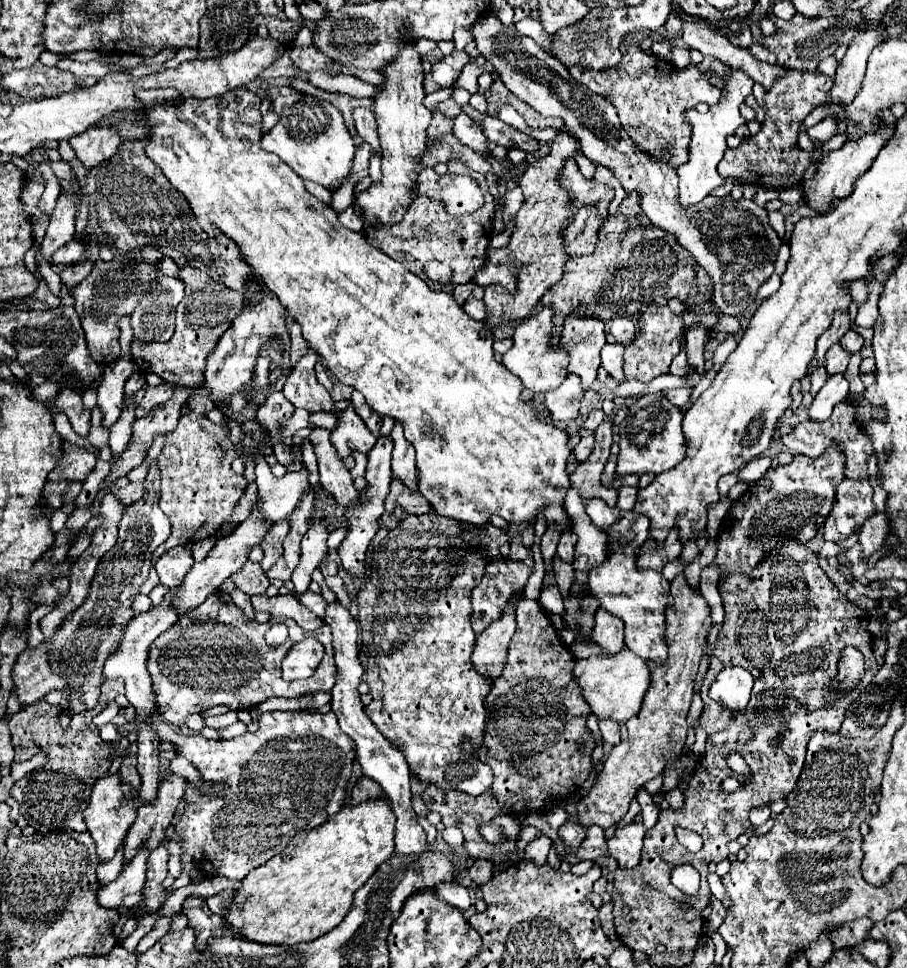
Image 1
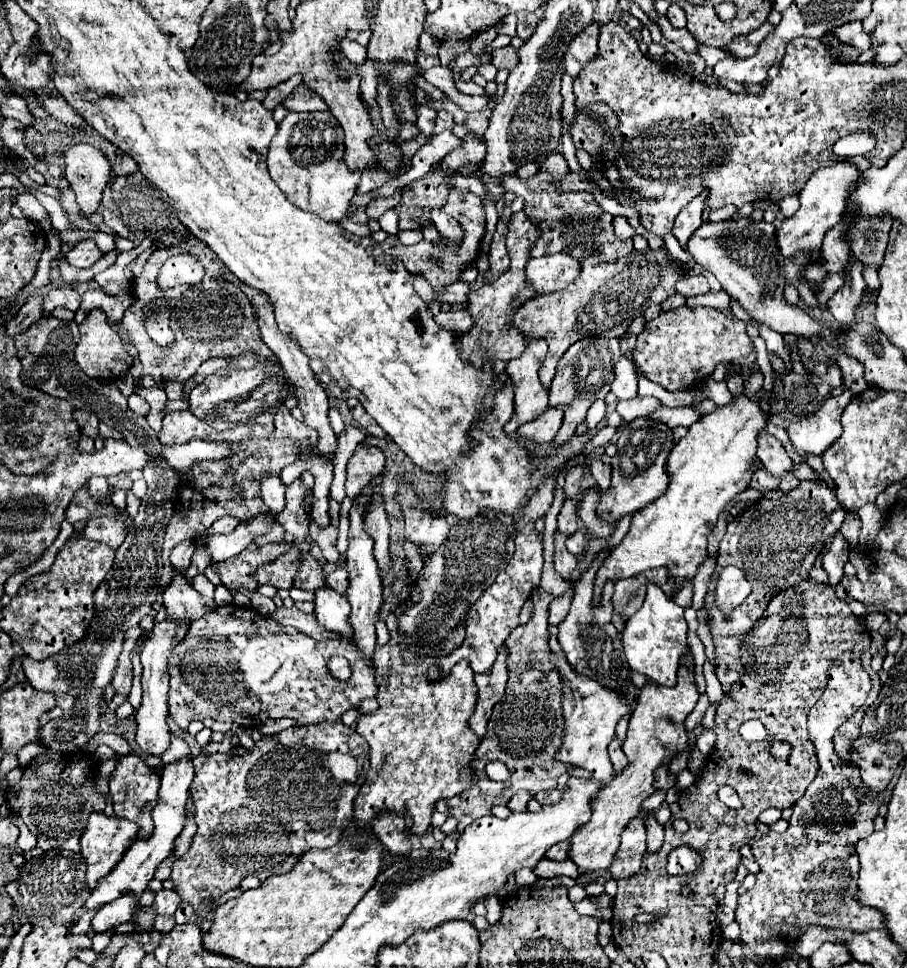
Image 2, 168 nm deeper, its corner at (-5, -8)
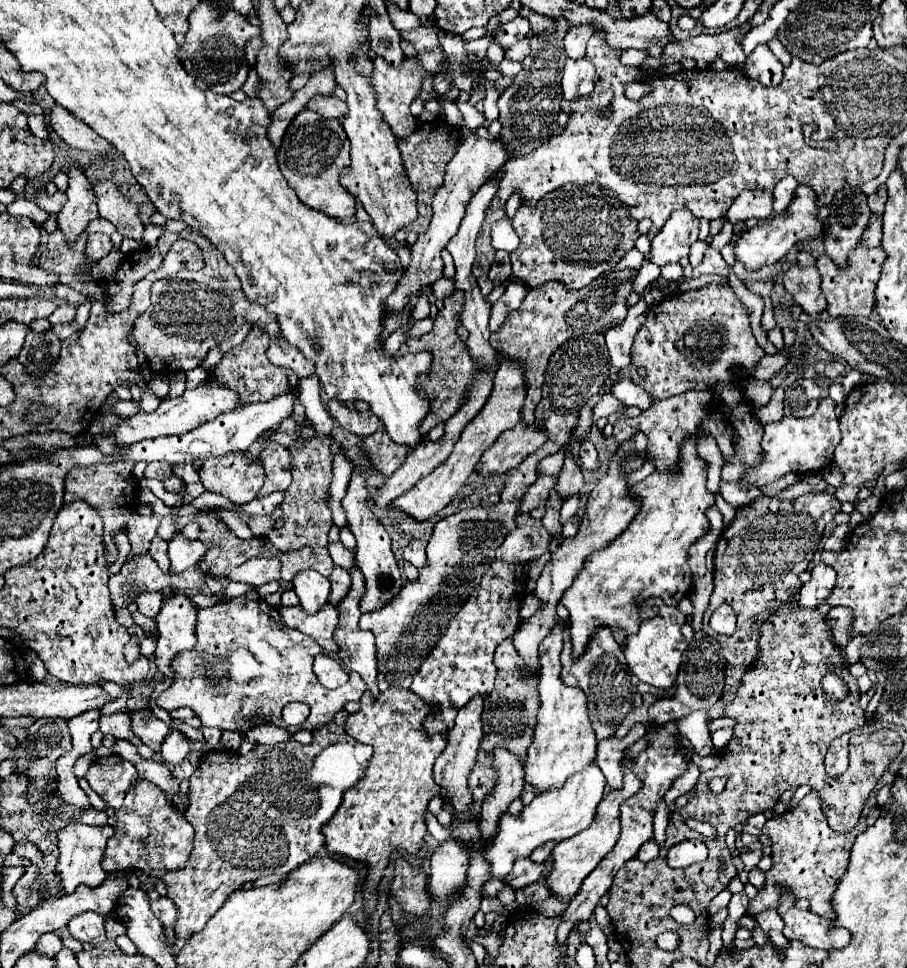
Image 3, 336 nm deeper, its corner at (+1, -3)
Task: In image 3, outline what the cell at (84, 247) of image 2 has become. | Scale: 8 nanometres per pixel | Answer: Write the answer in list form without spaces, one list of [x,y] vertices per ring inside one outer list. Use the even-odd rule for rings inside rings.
[[[89,234],[87,236],[87,256],[91,260],[101,260],[111,252],[111,238],[105,234]]]

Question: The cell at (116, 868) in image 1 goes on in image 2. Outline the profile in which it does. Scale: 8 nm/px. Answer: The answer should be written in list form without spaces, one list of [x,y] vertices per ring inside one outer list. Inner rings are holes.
[[[87,911],[87,913],[83,913],[79,919],[77,919],[77,923],[71,927],[71,933],[87,933],[89,929],[91,929],[91,919],[93,919],[93,915],[95,915],[95,911]]]

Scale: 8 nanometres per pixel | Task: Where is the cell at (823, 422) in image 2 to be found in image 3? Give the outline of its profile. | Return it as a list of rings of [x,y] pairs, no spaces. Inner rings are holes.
[[[827,396],[821,398],[817,412],[809,418],[783,418],[781,422],[767,424],[765,436],[761,440],[761,464],[749,468],[745,476],[741,478],[741,490],[749,488],[763,488],[779,478],[783,478],[787,472],[819,472],[827,468],[833,462],[833,450],[841,442],[841,430],[839,430],[839,418],[835,414],[835,402]]]

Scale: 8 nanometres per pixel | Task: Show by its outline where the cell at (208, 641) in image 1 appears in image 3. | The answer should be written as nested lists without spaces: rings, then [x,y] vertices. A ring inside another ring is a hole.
[[[237,596],[201,609],[195,632],[195,648],[177,656],[173,662],[175,680],[159,696],[157,704],[167,712],[191,708],[207,728],[247,732],[265,722],[281,726],[281,710],[289,702],[305,702],[311,714],[297,730],[317,730],[329,724],[349,700],[359,702],[367,690],[355,672],[349,676],[349,684],[337,690],[323,688],[313,674],[313,658],[319,654],[319,644],[299,630],[285,626],[277,616],[277,608],[271,608],[265,600]]]

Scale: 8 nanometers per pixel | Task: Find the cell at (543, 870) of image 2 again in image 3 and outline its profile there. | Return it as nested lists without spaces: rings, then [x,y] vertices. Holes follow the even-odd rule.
[[[519,858],[515,862],[513,870],[509,872],[509,878],[505,878],[503,882],[509,884],[511,888],[519,890],[521,886],[527,886],[527,884],[537,882],[543,876],[543,870],[545,870],[545,864],[535,864],[529,858]]]

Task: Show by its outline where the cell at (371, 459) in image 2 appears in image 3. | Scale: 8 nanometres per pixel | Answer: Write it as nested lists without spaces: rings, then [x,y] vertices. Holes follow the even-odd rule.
[[[355,472],[351,476],[347,496],[343,498],[343,508],[347,512],[349,530],[357,540],[355,560],[357,560],[357,566],[359,566],[363,578],[365,578],[365,594],[361,596],[361,612],[381,610],[381,606],[387,606],[389,600],[393,600],[403,588],[401,570],[399,570],[397,560],[395,560],[395,556],[391,552],[391,538],[385,532],[383,524],[373,516],[371,504],[369,504],[367,498],[369,498],[369,494],[367,494],[367,488],[365,488],[365,476]]]

